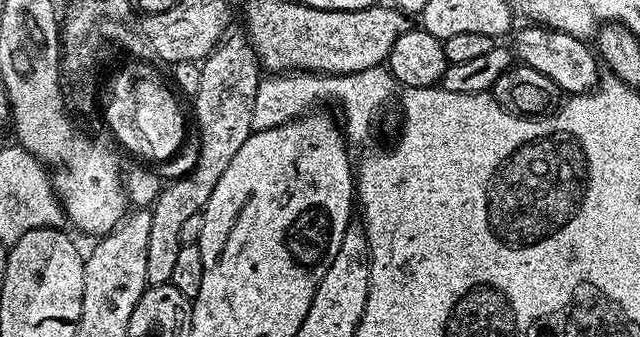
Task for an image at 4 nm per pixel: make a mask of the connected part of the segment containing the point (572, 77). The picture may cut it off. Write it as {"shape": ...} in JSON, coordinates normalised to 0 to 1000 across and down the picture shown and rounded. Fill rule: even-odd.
{"shape":[[[822,77],[811,95],[806,89],[797,107],[800,116],[795,116],[803,172],[816,196],[839,205],[839,217],[852,217],[852,228],[858,228],[858,240],[864,240],[872,252],[875,273],[888,285],[914,282],[930,261],[939,220],[939,187],[931,154],[913,119],[895,110],[889,98],[866,92],[863,80]]]}

